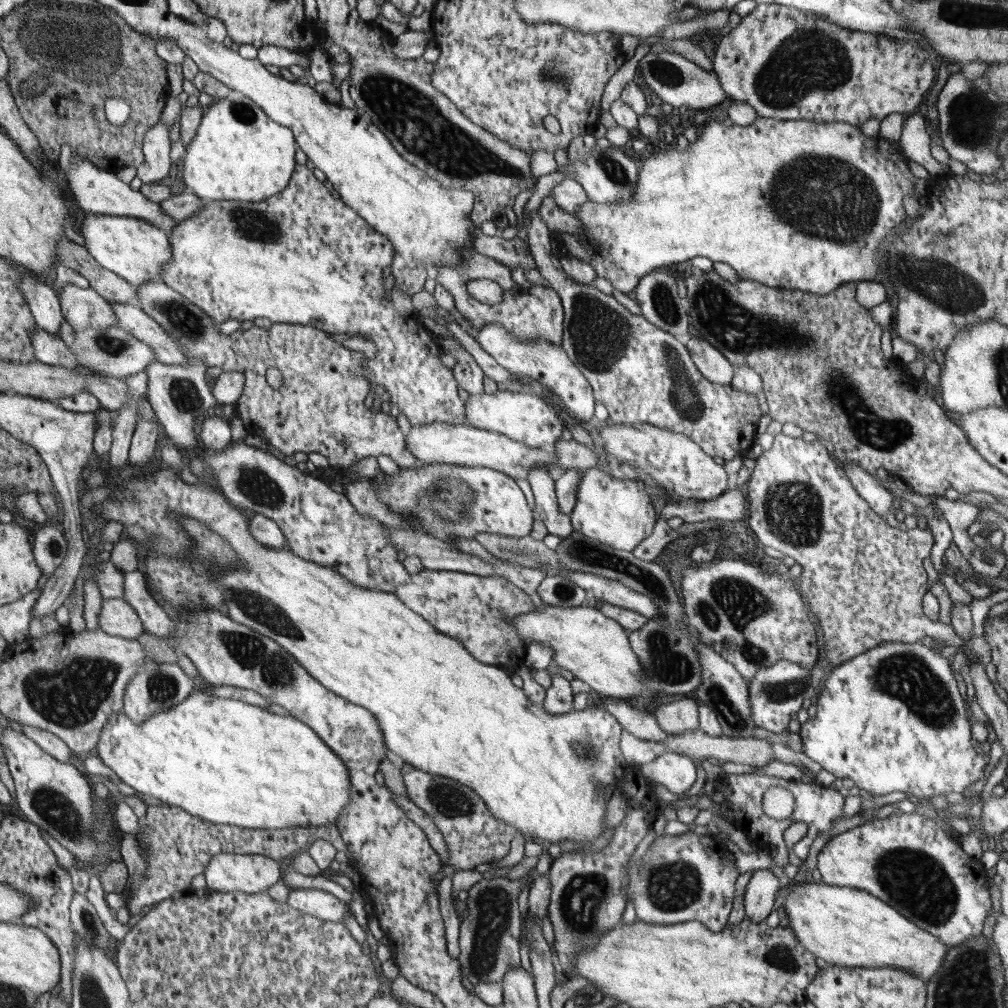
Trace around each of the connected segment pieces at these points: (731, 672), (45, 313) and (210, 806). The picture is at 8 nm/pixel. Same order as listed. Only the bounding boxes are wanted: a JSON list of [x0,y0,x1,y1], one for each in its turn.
[[691,640,757,738],[17,272,65,336],[95,686,351,830]]

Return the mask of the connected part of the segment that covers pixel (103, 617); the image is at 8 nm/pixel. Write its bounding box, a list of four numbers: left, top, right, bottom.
[97,598,145,640]

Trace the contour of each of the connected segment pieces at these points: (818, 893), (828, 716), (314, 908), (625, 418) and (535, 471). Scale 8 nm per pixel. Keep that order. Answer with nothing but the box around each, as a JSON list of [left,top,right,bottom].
[[781,882,947,984],[793,642,989,800],[287,890,351,922],[527,210,761,462],[527,466,573,540]]

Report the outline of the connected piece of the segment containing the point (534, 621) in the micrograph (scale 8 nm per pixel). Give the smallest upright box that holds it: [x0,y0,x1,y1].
[511,608,657,704]

